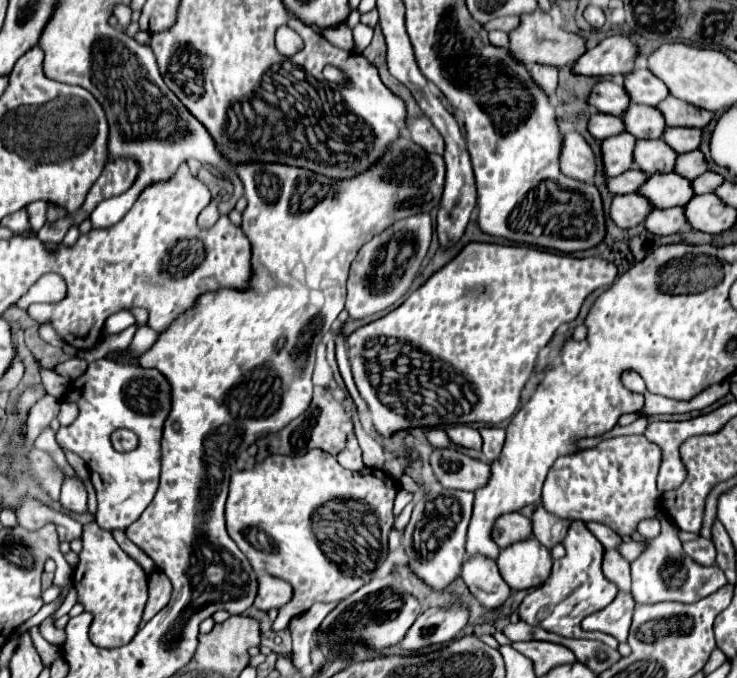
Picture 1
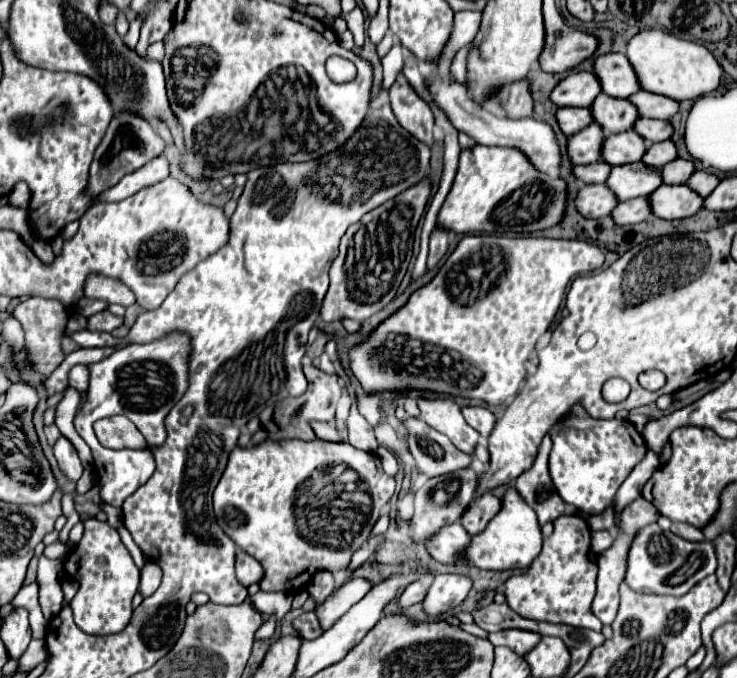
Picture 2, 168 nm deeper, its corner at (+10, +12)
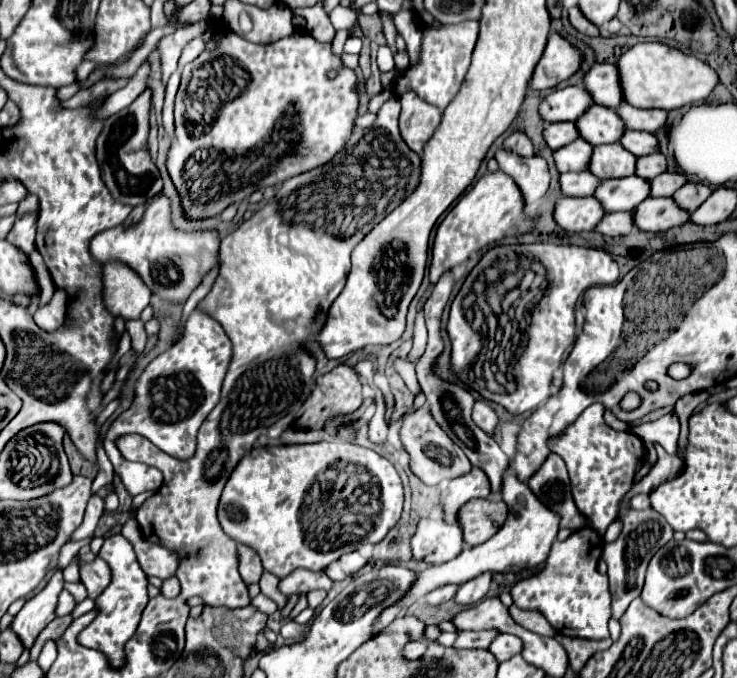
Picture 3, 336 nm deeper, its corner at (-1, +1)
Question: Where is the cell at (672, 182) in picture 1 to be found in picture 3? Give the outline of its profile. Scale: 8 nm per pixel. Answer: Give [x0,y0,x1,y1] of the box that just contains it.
[595,175,651,213]

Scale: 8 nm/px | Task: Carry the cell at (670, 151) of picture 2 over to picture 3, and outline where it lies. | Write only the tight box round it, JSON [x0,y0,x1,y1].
[637,153,667,181]

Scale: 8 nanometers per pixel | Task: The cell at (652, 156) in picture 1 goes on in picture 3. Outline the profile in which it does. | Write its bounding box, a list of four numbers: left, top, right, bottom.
[589,143,637,179]

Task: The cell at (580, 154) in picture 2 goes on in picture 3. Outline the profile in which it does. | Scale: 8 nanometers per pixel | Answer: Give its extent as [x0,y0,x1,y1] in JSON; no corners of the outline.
[555,139,593,173]

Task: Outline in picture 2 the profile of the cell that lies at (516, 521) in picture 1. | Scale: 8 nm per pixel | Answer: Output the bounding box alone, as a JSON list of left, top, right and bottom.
[462,492,502,536]

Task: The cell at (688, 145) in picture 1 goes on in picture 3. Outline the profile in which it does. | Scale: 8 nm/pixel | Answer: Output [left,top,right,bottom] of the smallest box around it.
[619,131,659,157]

